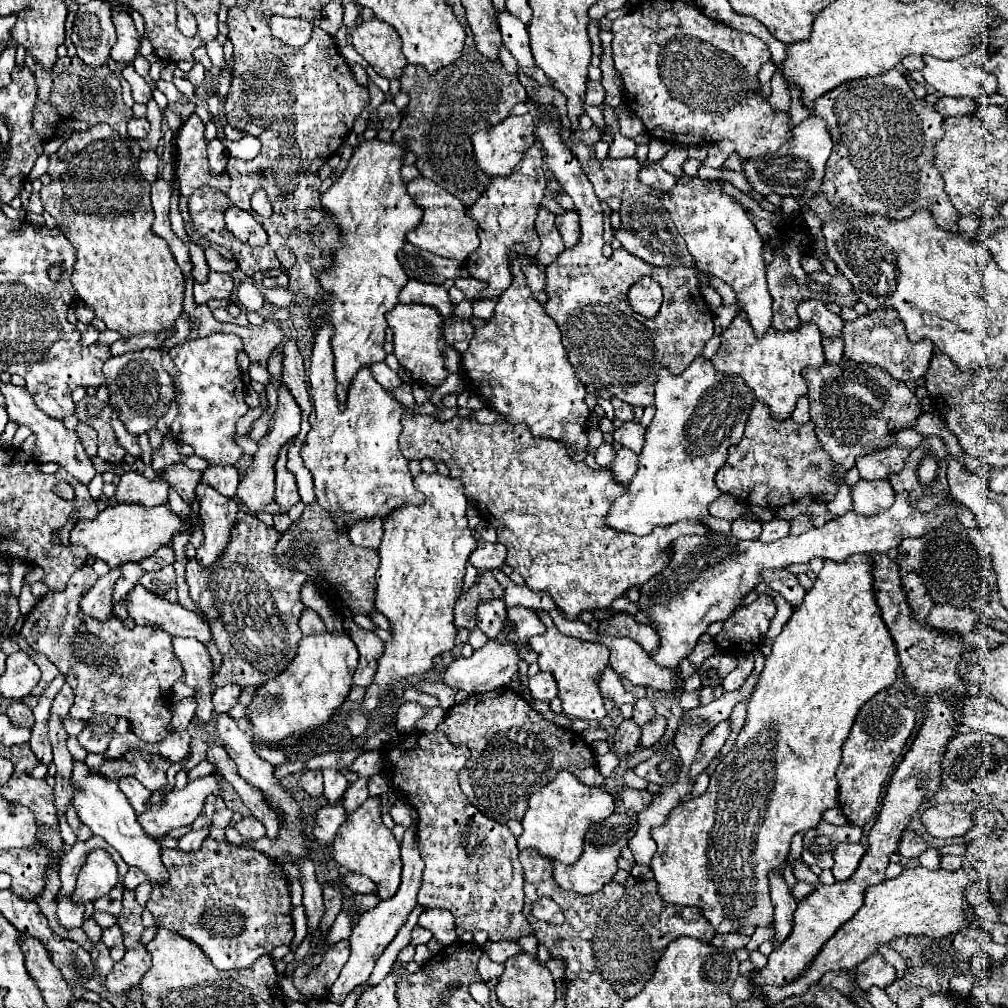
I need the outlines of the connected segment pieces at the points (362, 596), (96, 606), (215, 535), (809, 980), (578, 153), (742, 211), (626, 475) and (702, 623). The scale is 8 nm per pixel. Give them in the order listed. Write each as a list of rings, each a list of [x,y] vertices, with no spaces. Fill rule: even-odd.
[[[316,502],[308,504],[302,518],[290,526],[288,532],[280,534],[276,544],[278,562],[290,570],[300,570],[308,574],[312,582],[316,582],[324,592],[336,590],[336,610],[352,618],[356,614],[374,612],[374,596],[376,596],[376,570],[380,564],[380,556],[376,550],[364,550],[362,546],[354,546],[348,534],[340,534],[332,516],[322,510]]]
[[[112,568],[104,578],[98,578],[98,582],[80,600],[80,608],[84,610],[84,614],[96,620],[108,620],[112,616],[112,592],[118,576],[120,568]]]
[[[206,484],[196,488],[196,496],[200,498],[200,518],[204,530],[204,542],[196,552],[196,560],[202,566],[212,566],[230,542],[230,530],[236,522],[238,508],[230,498],[224,498]]]
[[[924,866],[904,868],[904,872],[892,880],[886,880],[882,884],[870,886],[866,890],[864,906],[856,912],[852,920],[848,920],[836,934],[824,944],[820,954],[814,958],[810,968],[788,986],[764,986],[762,996],[768,1000],[768,1004],[776,1004],[788,996],[800,996],[806,994],[810,986],[814,986],[826,972],[850,972],[854,966],[858,966],[868,956],[876,954],[878,944],[888,944],[894,936],[902,934],[914,934],[914,936],[932,936],[942,938],[952,932],[964,930],[974,914],[966,914],[972,904],[966,898],[966,886],[978,882],[980,886],[988,886],[988,878],[984,878],[974,868],[962,868],[956,872],[946,870],[928,870]]]
[[[564,140],[564,144],[578,158],[584,174],[590,178],[595,194],[600,202],[607,202],[611,197],[624,201],[632,196],[652,194],[664,196],[664,192],[652,189],[638,180],[640,162],[636,158],[606,158],[602,164],[594,164],[594,148],[582,142]]]
[[[682,174],[676,180],[676,184],[668,190],[668,194],[662,198],[662,204],[670,212],[678,234],[684,238],[690,254],[694,256],[696,268],[708,276],[716,276],[716,278],[724,280],[736,292],[736,304],[742,312],[746,312],[746,318],[748,318],[754,334],[764,334],[772,322],[772,310],[770,310],[772,298],[766,288],[766,270],[764,270],[764,258],[762,258],[764,242],[762,242],[760,234],[756,232],[754,224],[750,222],[746,208],[736,204],[732,196],[726,196],[724,192],[720,192],[720,184],[722,182],[706,182],[706,180],[690,178],[690,176]]]
[[[620,448],[608,470],[616,482],[630,482],[638,470],[638,456],[628,448]]]
[[[902,492],[896,496],[896,502],[882,514],[860,516],[856,512],[846,512],[844,516],[830,520],[822,528],[812,528],[800,536],[786,536],[770,544],[764,544],[760,540],[738,540],[736,536],[722,532],[676,538],[676,542],[672,542],[672,546],[668,548],[668,568],[652,576],[650,582],[646,582],[644,586],[640,586],[640,600],[636,602],[638,610],[654,622],[654,628],[660,636],[660,646],[650,658],[660,666],[676,668],[680,660],[692,652],[698,638],[712,622],[724,622],[742,604],[742,598],[748,592],[756,590],[756,586],[762,582],[764,568],[788,568],[792,564],[808,564],[812,558],[830,558],[836,562],[844,562],[854,554],[884,554],[892,548],[898,548],[904,538],[916,538],[940,528],[946,518],[956,520],[956,506],[952,498],[946,506],[940,506],[930,514],[922,514],[910,506],[908,494]]]

